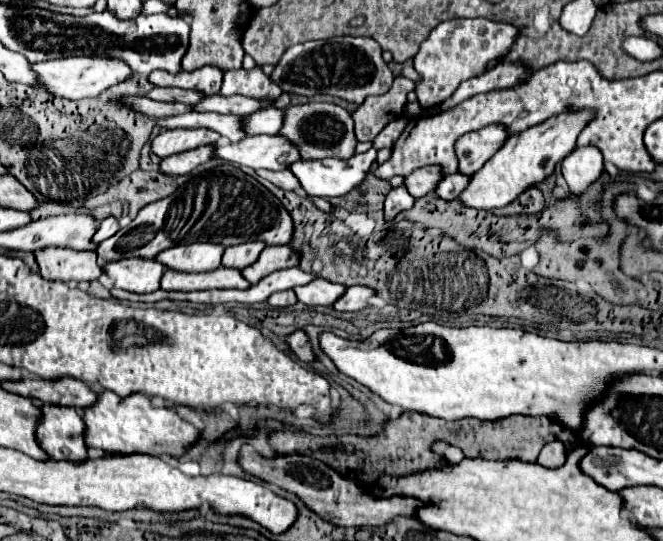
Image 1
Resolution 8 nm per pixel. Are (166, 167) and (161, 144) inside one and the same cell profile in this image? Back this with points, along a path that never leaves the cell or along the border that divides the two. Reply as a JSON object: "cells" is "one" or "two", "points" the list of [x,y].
{"cells":"two","points":[[162,158],[170,157],[171,155],[176,155],[177,153],[183,153],[183,151],[190,151],[191,149],[202,147],[203,145],[215,145]]}

